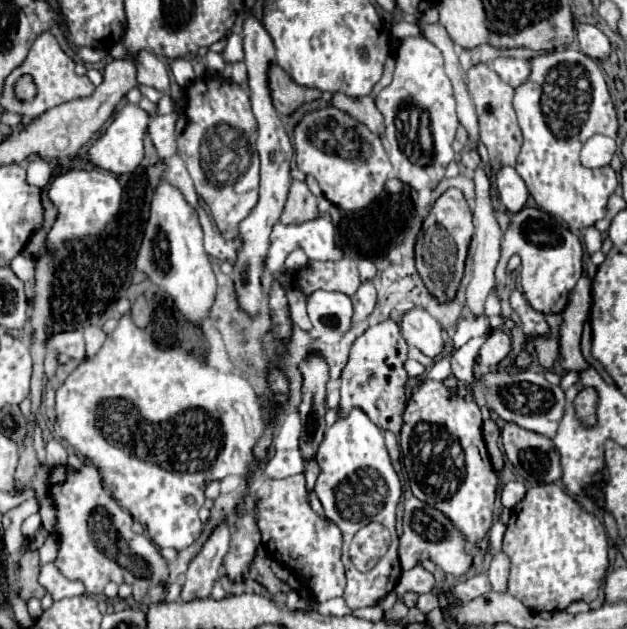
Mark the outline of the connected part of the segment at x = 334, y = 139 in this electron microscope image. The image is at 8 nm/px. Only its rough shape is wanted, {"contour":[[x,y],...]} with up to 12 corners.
{"contour":[[334,106],[308,112],[298,170],[346,212],[392,170],[382,138]]}

